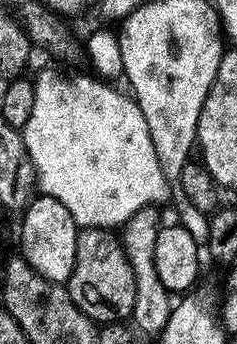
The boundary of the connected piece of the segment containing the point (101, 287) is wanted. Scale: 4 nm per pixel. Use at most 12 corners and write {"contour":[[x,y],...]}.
{"contour":[[79,231],[68,283],[102,326],[129,321],[137,302],[123,241]]}

